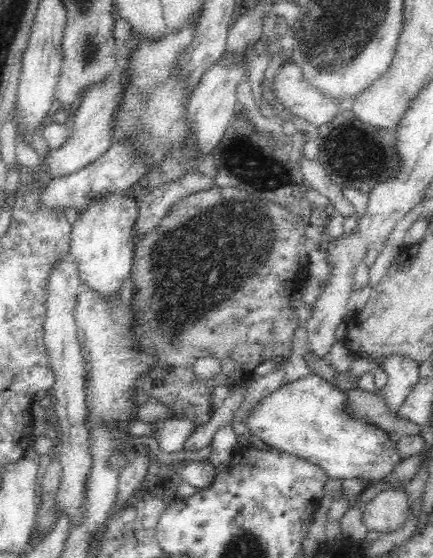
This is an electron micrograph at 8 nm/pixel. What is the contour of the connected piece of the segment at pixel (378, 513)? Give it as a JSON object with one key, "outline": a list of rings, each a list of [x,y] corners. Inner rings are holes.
{"outline":[[[404,489],[383,490],[363,507],[362,520],[367,530],[395,532],[408,519],[409,509]]]}

